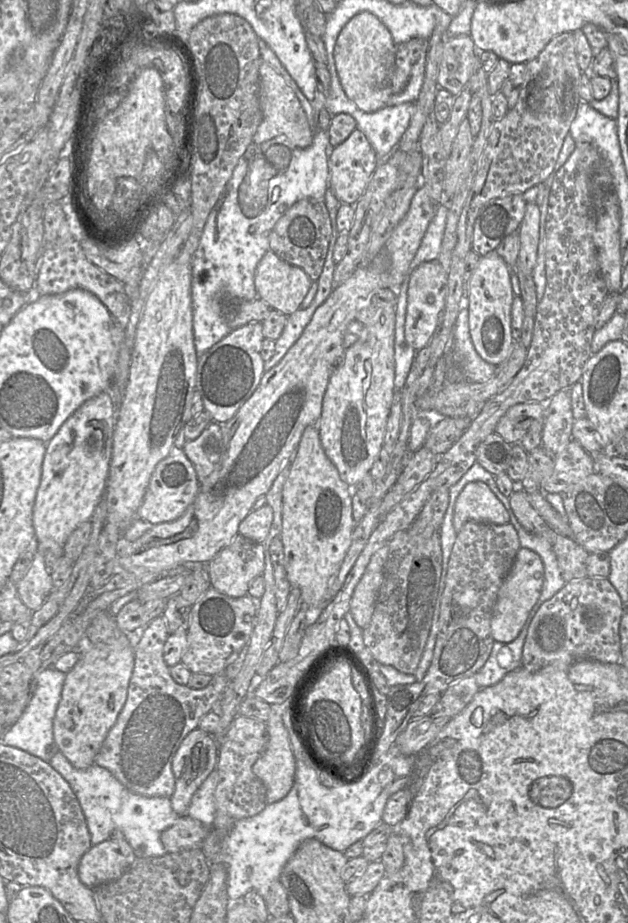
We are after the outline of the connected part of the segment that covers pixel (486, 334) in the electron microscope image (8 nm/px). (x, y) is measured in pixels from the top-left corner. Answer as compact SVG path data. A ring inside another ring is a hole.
M496 251L481 257L470 279L467 294L469 331L473 346L483 360L495 366L507 359L515 343L511 335L511 307L514 294L510 268Z

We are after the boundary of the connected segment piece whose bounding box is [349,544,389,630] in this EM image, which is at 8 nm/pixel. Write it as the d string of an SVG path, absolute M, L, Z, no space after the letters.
M388 544L378 549L356 585L349 605L349 613L362 630L371 622L379 588L383 581L383 570L388 558Z

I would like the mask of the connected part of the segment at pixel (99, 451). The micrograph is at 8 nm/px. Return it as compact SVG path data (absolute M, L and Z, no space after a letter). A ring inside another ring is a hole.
M107 390L87 400L65 421L56 435L46 444L41 481L33 507L33 527L36 538L34 557L25 576L16 584L22 603L33 612L42 606L53 589L52 577L45 566L44 554L46 550L50 547L63 547L70 534L81 523L91 520L96 506L104 497L112 454L115 422L114 401L112 394Z

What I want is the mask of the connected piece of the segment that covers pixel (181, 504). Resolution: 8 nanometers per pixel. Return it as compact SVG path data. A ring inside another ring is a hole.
M173 446L168 456L156 465L143 502L137 511L137 518L153 525L174 521L181 517L194 502L199 489L200 484L193 464L183 449Z

